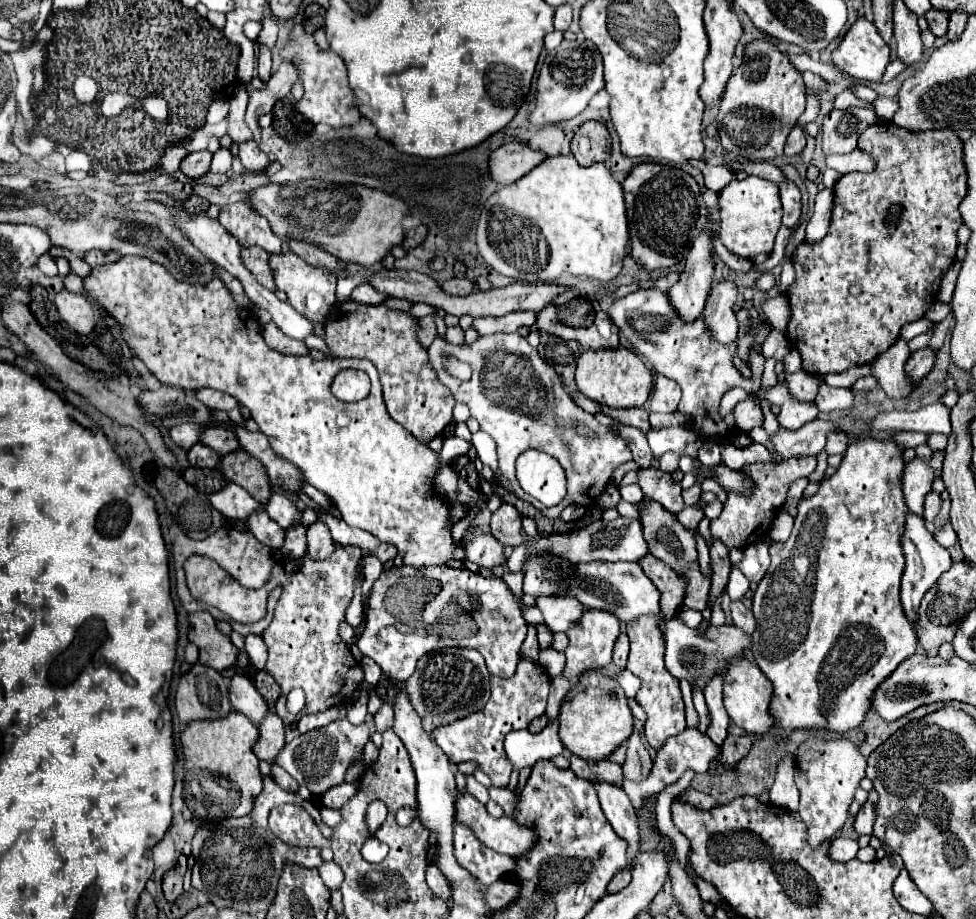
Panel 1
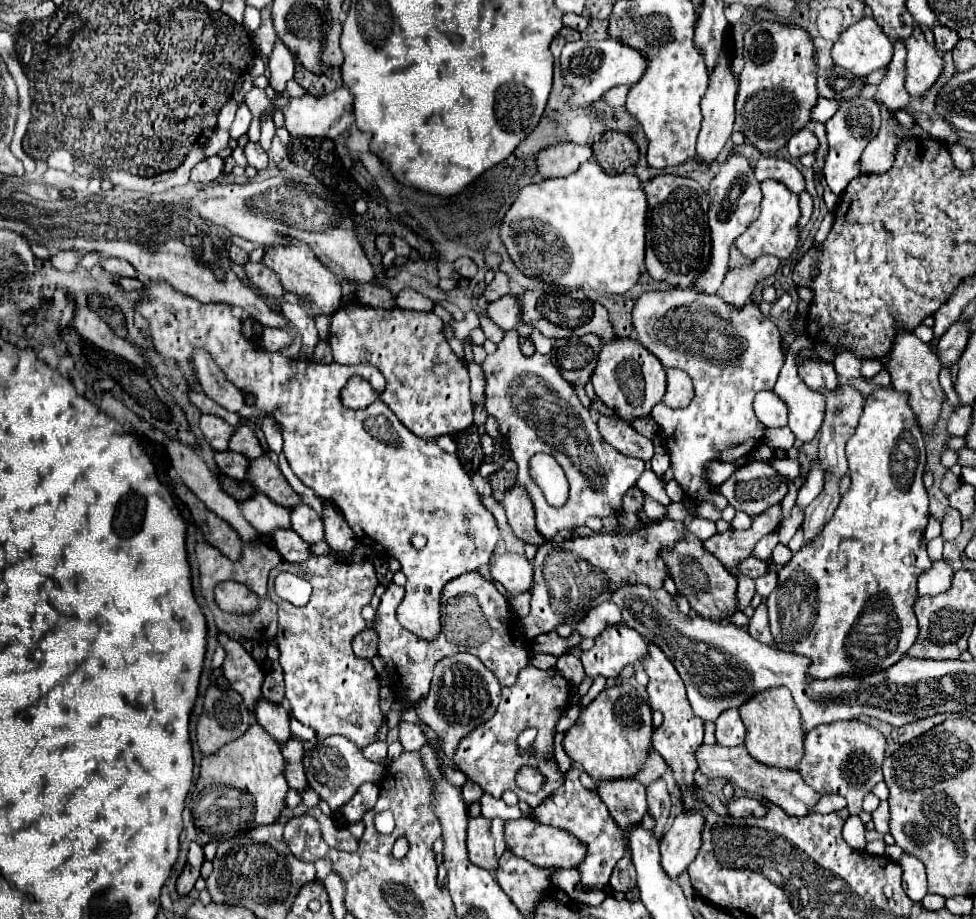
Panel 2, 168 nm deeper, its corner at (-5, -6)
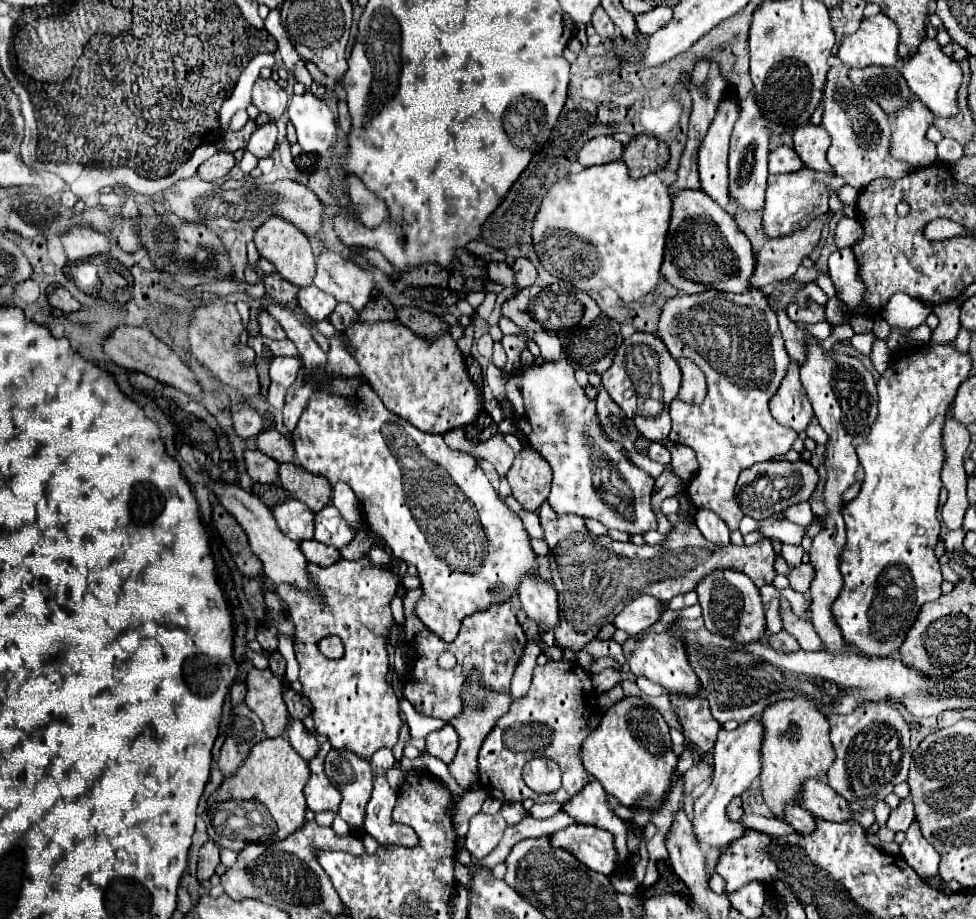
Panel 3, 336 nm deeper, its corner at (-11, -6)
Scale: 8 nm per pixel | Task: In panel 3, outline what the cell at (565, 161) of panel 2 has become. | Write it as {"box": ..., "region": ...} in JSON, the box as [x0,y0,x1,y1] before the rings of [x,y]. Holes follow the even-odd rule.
{"box":[577,136,623,168],"region":[[[595,136],[589,142],[585,142],[583,148],[577,150],[577,162],[585,168],[607,164],[607,162],[619,160],[621,150],[623,150],[623,144],[613,140],[611,136]]]}

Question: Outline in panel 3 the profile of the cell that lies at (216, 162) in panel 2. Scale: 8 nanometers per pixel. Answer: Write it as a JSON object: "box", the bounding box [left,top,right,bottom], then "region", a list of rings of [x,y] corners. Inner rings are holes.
{"box":[197,152,235,182],"region":[[[217,152],[215,156],[211,156],[209,160],[205,160],[199,170],[197,170],[197,176],[201,180],[209,180],[209,182],[215,182],[215,180],[221,180],[223,176],[229,174],[229,170],[233,168],[235,164],[235,158],[231,152]]]}

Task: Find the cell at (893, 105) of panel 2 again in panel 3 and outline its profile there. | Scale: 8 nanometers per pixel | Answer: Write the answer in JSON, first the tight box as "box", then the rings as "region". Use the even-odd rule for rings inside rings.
{"box":[889,98,937,168],"region":[[[911,98],[907,106],[893,114],[893,128],[891,128],[891,142],[889,154],[895,160],[909,162],[911,168],[927,166],[937,160],[935,144],[927,140],[925,132],[933,124],[933,114],[923,106],[917,98]]]}

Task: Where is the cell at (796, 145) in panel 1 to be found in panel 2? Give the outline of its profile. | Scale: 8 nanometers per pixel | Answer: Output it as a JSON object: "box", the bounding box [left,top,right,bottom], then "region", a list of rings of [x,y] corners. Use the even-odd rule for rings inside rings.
{"box":[787,128,819,158],"region":[[[803,128],[797,134],[793,134],[789,144],[787,144],[787,150],[789,150],[791,158],[801,158],[803,154],[811,154],[817,148],[819,148],[819,140],[809,128]]]}

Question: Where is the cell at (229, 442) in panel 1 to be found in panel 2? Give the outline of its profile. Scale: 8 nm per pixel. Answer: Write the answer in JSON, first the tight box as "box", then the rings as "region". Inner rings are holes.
{"box":[229,426,265,458],"region":[[[239,426],[229,442],[229,450],[233,452],[241,452],[247,458],[259,458],[265,456],[265,448],[259,444],[255,432],[251,426]]]}

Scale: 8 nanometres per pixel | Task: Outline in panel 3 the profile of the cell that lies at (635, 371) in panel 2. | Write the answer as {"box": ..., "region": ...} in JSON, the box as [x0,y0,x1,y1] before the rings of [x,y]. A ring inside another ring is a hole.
{"box":[601,332,681,442],"region":[[[635,332],[633,336],[625,338],[623,344],[619,346],[615,358],[613,358],[613,364],[611,368],[601,376],[603,380],[603,388],[609,392],[609,396],[621,406],[621,410],[629,416],[629,418],[635,418],[637,414],[643,416],[643,414],[649,414],[651,418],[655,414],[665,414],[665,424],[663,428],[657,430],[657,436],[647,436],[649,440],[653,442],[663,442],[667,436],[669,436],[669,404],[671,400],[677,396],[679,392],[679,386],[681,386],[681,370],[677,366],[677,362],[669,356],[669,352],[665,350],[665,344],[655,336],[655,334],[647,334],[647,332]],[[645,366],[651,366],[651,376],[647,374],[645,376]],[[657,370],[657,372],[655,372]],[[657,374],[657,376],[655,376]],[[661,386],[663,386],[663,396],[661,394]]]}

